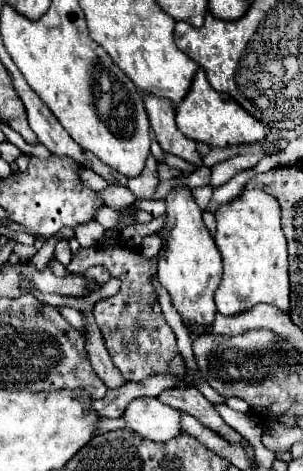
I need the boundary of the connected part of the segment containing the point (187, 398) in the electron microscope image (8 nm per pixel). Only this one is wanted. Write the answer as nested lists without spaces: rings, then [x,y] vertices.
[[[186,387],[186,389],[172,389],[172,391],[162,391],[160,401],[176,407],[178,411],[184,411],[192,417],[196,417],[204,427],[212,429],[214,433],[222,435],[224,439],[228,439],[230,443],[238,443],[240,435],[228,427],[224,423],[224,419],[218,415],[218,411],[214,409],[214,405],[194,387]]]

